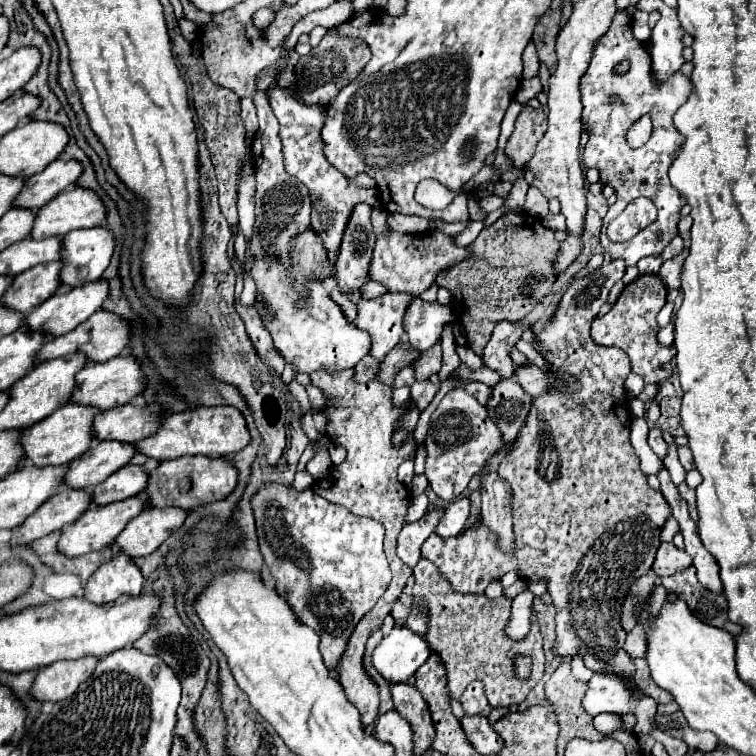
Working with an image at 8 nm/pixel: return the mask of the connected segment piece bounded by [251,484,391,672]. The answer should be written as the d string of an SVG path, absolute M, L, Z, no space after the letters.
M267 484L253 496L251 504L257 520L261 554L275 580L275 588L291 606L297 620L305 626L311 626L319 634L319 650L325 666L335 672L341 662L341 654L345 654L349 634L353 634L357 622L377 604L391 582L389 562L383 552L385 528L371 518L355 516L353 512L345 510L345 506L327 502L325 498L313 494L311 488L305 492L297 492L293 486Z

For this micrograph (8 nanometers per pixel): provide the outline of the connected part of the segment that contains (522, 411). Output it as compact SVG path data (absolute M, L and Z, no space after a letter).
M513 378L501 380L493 388L487 410L493 422L501 428L505 442L513 442L517 438L519 430L525 424L525 418L529 416L531 404L533 404L533 398L529 398L529 394L525 394L525 390L521 390L521 386L517 386L517 380Z

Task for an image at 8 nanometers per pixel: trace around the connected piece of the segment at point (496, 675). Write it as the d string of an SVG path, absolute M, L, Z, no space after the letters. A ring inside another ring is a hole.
M421 558L417 562L417 566L413 568L413 606L425 606L429 610L427 614L427 642L429 646L439 652L443 656L443 660L447 662L447 672L449 672L449 692L459 698L465 690L465 686L469 686L469 682L473 680L481 680L489 698L489 704L493 708L497 706L517 706L521 704L527 694L535 688L535 684L543 678L543 668L545 668L545 654L543 654L543 636L539 632L539 622L537 622L537 614L535 610L531 612L531 630L523 640L513 640L507 636L505 628L511 620L511 598L509 596L499 596L499 598L487 598L485 594L459 594L455 590L451 590L449 584L441 584L441 578L435 570L435 566ZM517 654L525 654L529 656L531 662L531 674L529 678L517 678L515 676L515 666L513 666L513 658L517 658Z

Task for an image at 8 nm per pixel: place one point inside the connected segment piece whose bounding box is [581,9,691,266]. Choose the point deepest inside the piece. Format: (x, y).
(611, 102)

